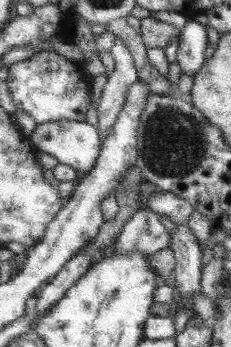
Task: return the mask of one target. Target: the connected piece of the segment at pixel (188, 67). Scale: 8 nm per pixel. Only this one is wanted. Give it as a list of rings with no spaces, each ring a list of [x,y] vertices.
[[[191,19],[181,29],[178,37],[177,64],[181,73],[195,75],[205,66],[206,47],[208,47],[208,31],[206,26]]]

